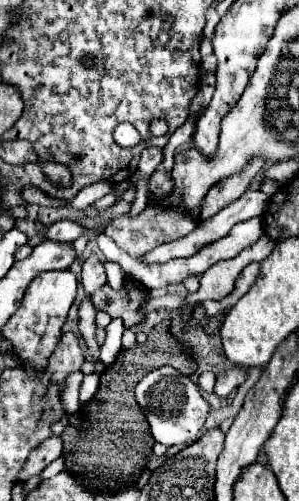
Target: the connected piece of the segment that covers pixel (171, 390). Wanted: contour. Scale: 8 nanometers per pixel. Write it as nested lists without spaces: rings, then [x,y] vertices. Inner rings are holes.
[[[170,366],[156,368],[138,382],[136,400],[150,424],[156,442],[164,446],[174,446],[174,444],[184,446],[200,438],[200,430],[208,416],[208,404],[202,398],[198,384],[190,376],[184,376]]]

